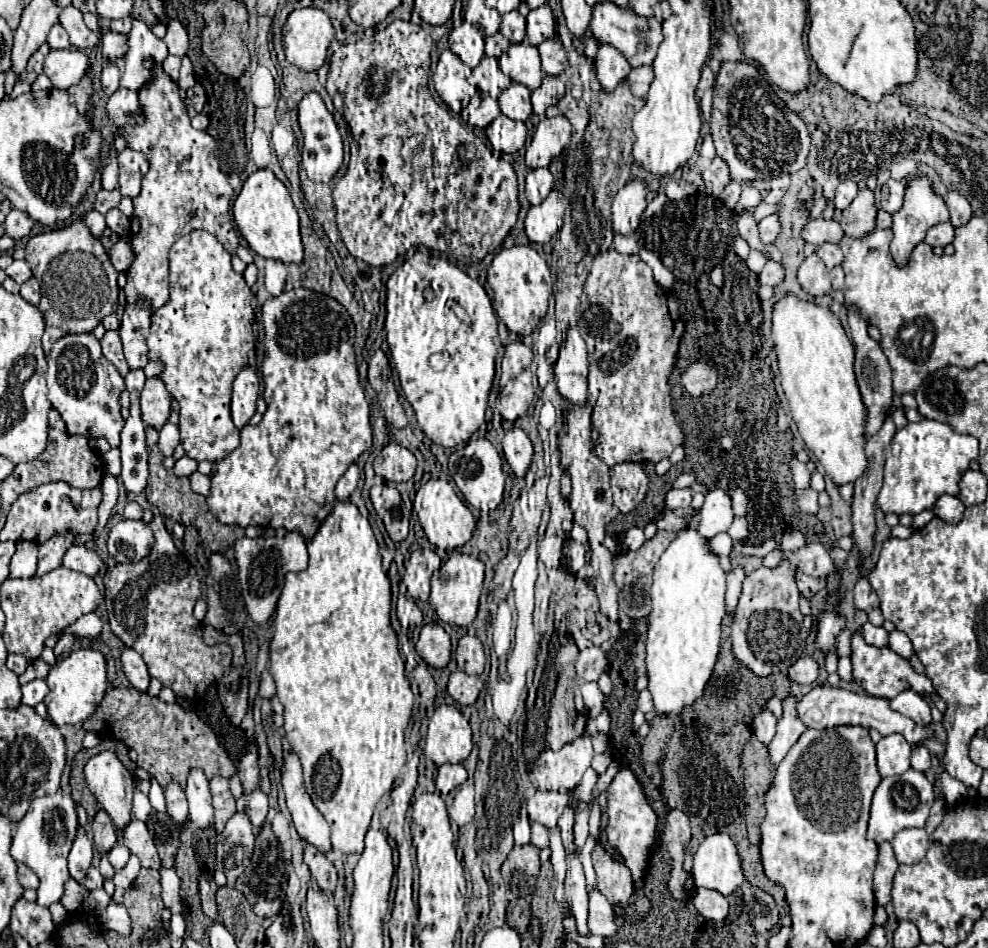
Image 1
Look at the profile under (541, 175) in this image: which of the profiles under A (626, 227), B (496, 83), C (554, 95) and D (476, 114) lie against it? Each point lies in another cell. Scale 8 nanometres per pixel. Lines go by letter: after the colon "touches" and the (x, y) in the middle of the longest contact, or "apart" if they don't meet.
A: apart
B: apart
C: apart
D: apart

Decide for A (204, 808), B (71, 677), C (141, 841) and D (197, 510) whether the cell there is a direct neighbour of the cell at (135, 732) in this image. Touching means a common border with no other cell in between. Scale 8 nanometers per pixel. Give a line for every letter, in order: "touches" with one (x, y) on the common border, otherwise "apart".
A: touches (198, 768)
B: touches (97, 705)
C: apart
D: apart

